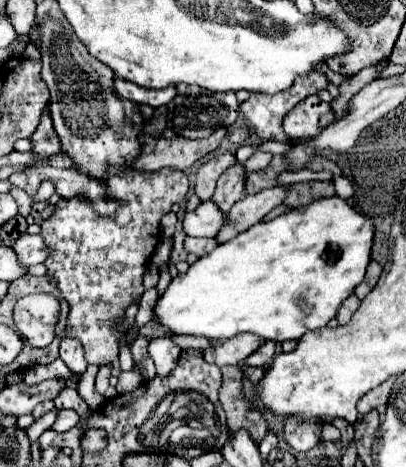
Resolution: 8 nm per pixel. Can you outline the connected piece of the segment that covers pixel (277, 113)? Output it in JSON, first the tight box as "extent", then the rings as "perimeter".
{"extent":[239,72,327,144],"perimeter":[[[311,72],[311,76],[307,76],[307,80],[303,80],[303,76],[299,76],[299,80],[295,80],[295,84],[291,84],[291,88],[287,88],[287,92],[279,92],[279,94],[259,94],[259,92],[251,92],[251,96],[241,102],[239,114],[243,116],[243,124],[261,140],[275,140],[275,142],[283,142],[283,144],[291,144],[291,140],[285,136],[281,122],[287,116],[289,110],[293,110],[301,100],[305,100],[307,96],[315,94],[321,88],[327,88],[327,78],[321,72]]]}

